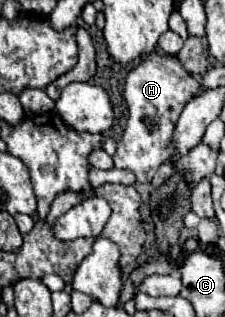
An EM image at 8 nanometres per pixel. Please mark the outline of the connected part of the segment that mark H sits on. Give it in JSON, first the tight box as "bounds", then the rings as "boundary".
{"bounds":[114,52,200,182],"boundary":[[[156,52],[148,54],[142,58],[142,62],[128,72],[126,76],[126,84],[124,84],[124,100],[128,104],[128,124],[124,130],[122,140],[118,142],[118,150],[114,160],[116,168],[128,168],[136,174],[138,182],[152,182],[156,170],[170,160],[170,156],[174,154],[172,150],[172,136],[174,136],[174,126],[178,116],[182,114],[184,106],[190,102],[190,98],[200,94],[200,82],[182,66],[182,62],[176,56],[160,56]]]}

